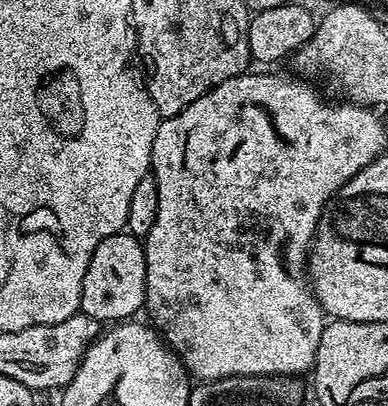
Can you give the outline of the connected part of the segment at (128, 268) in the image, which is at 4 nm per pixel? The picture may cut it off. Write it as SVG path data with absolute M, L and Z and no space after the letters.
M125 230L98 242L94 258L86 270L80 295L80 311L101 322L124 322L144 308L146 290L146 254L141 237Z

